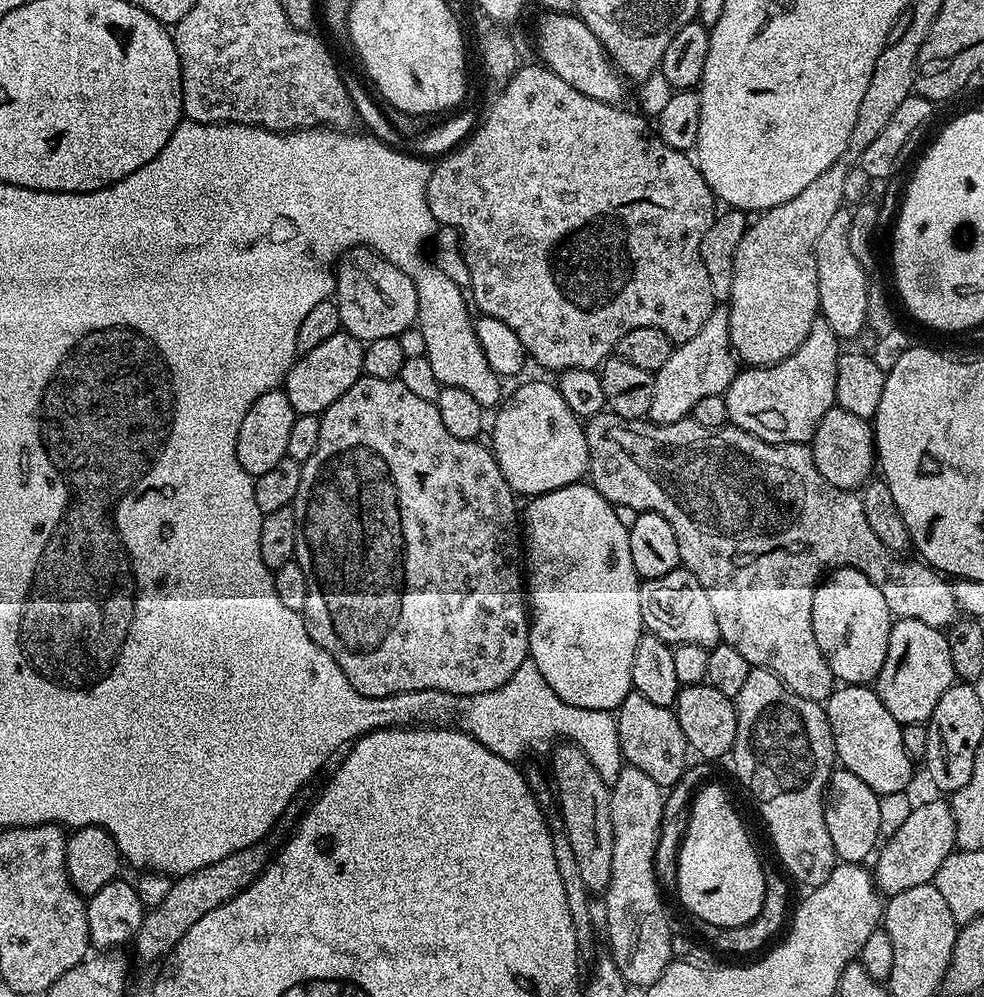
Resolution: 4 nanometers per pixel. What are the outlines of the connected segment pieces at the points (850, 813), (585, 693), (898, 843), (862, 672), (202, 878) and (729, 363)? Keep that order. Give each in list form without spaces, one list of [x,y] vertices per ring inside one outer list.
[[[843,766],[837,767],[830,779],[828,779],[828,787],[824,798],[824,817],[826,818],[826,830],[830,830],[830,842],[834,842],[834,850],[837,857],[845,864],[858,864],[867,861],[867,856],[871,857],[877,851],[878,841],[881,839],[880,827],[878,826],[878,802],[880,797],[874,790],[870,790],[870,786],[866,786],[866,782],[862,782],[862,778],[858,778],[858,774],[850,774],[850,770],[846,770]]]
[[[588,482],[544,492],[531,497],[527,504],[522,536],[526,541],[526,600],[530,605],[529,657],[562,702],[612,712],[633,691],[630,670],[634,650],[645,631],[640,605],[642,581],[630,559],[629,525],[620,521],[621,513]]]
[[[944,798],[936,799],[940,800],[917,803],[898,834],[883,841],[875,857],[874,879],[877,889],[885,897],[902,894],[902,890],[910,890],[910,886],[933,883],[938,874],[938,866],[942,866],[942,862],[946,862],[948,855],[956,848],[956,827],[951,803]]]
[[[837,568],[829,571],[816,586],[812,607],[812,637],[822,650],[822,658],[830,666],[833,677],[841,685],[871,685],[886,662],[886,646],[894,617],[886,598],[870,582],[868,573],[857,568]]]
[[[267,843],[251,844],[248,848],[238,850],[210,866],[202,866],[202,870],[187,872],[184,876],[175,877],[170,886],[170,894],[156,908],[151,909],[144,917],[140,933],[136,935],[134,949],[136,956],[144,964],[163,961],[178,946],[178,942],[202,918],[202,914],[210,914],[210,910],[218,910],[230,898],[242,894],[262,875],[270,863]]]
[[[713,307],[710,318],[702,322],[702,330],[698,330],[694,338],[675,345],[662,370],[654,373],[654,399],[650,402],[647,419],[653,424],[669,424],[691,417],[698,398],[723,396],[737,371],[738,357],[728,337],[727,307]]]

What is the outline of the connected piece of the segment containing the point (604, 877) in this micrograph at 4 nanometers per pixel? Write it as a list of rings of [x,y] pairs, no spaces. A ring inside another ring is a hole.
[[[560,742],[551,749],[551,752],[552,776],[556,779],[560,816],[564,819],[562,832],[569,838],[575,861],[579,865],[579,873],[582,874],[582,881],[589,893],[603,894],[608,891],[610,870],[614,862],[614,826],[610,818],[610,802],[612,801],[610,785],[604,781],[602,774],[598,774],[598,770],[594,770],[594,762],[586,758],[586,754],[578,745]]]

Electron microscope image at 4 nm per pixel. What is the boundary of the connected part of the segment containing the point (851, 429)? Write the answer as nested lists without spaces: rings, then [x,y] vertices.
[[[835,406],[828,411],[826,418],[822,418],[816,435],[810,441],[810,447],[822,478],[834,486],[849,490],[863,489],[873,475],[878,460],[873,425],[858,418],[858,414],[850,414]]]

